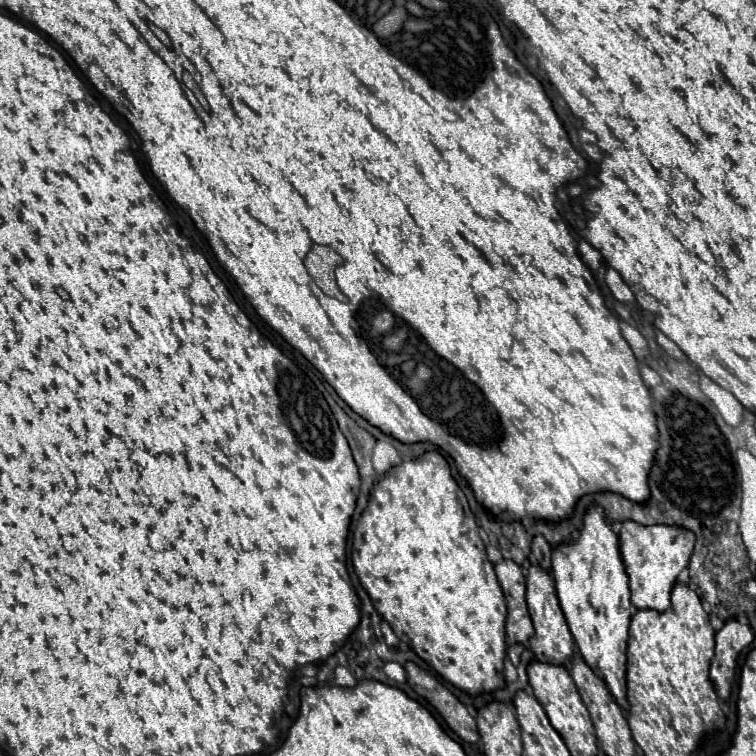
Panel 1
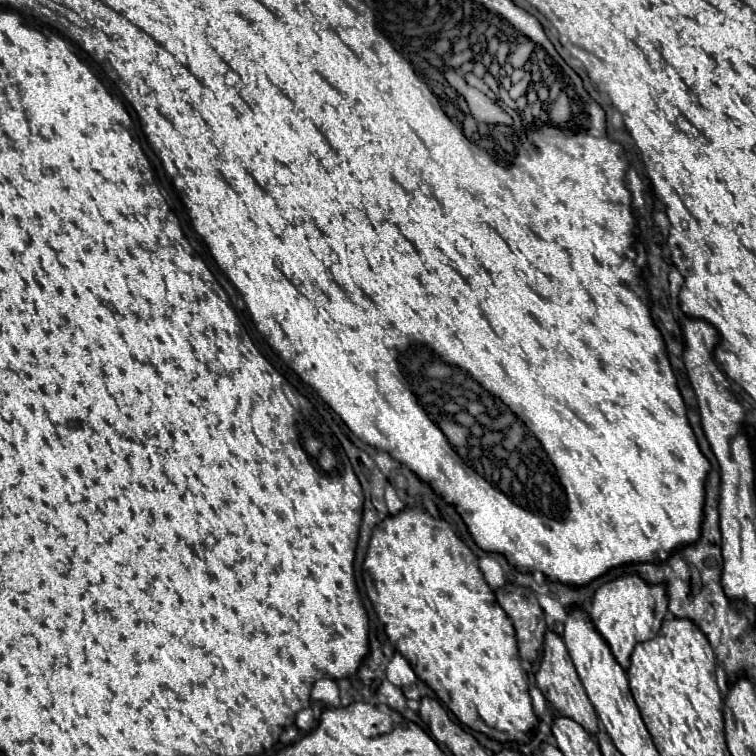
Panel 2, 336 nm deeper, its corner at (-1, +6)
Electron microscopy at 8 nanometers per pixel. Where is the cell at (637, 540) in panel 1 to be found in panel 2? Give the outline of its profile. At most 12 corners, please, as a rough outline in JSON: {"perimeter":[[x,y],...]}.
{"perimeter":[[623,572],[593,596],[591,620],[627,668],[667,614],[665,584]]}

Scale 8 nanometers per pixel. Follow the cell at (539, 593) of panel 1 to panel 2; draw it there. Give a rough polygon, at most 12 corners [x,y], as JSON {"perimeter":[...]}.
{"perimeter":[[547,630],[537,686],[591,734],[599,720],[563,638]]}

